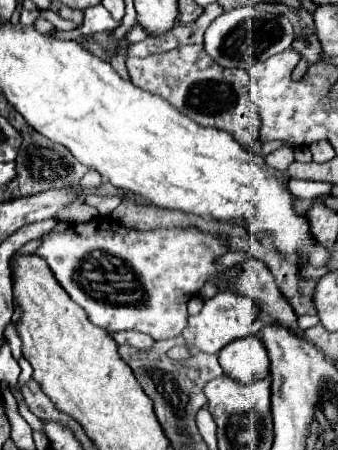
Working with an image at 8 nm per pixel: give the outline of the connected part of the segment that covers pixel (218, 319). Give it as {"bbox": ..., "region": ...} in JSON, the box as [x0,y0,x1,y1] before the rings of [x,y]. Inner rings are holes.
{"bbox":[183,291,259,353],"region":[[[223,291],[211,299],[205,299],[203,309],[187,319],[187,325],[183,329],[183,339],[187,341],[189,347],[195,347],[203,353],[219,353],[227,343],[253,335],[253,321],[257,319],[257,315],[259,307],[251,299]]]}

